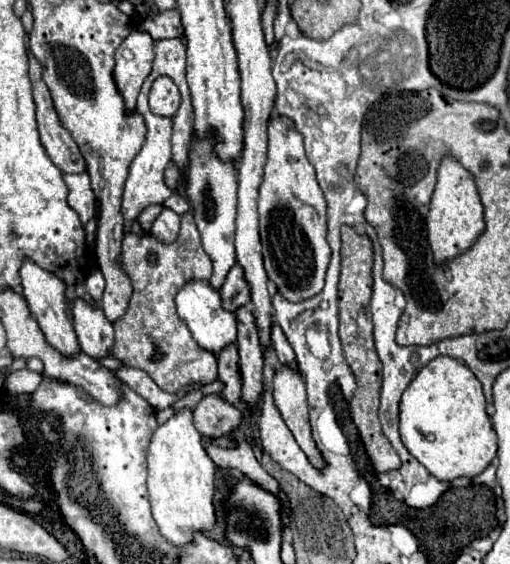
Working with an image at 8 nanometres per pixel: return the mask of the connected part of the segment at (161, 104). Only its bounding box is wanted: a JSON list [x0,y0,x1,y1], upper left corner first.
[149,77,179,117]

